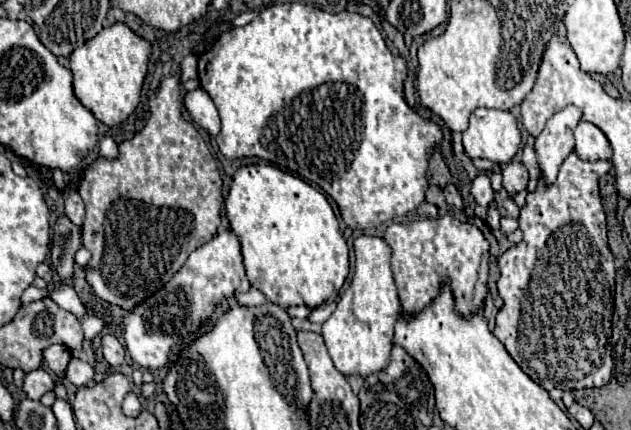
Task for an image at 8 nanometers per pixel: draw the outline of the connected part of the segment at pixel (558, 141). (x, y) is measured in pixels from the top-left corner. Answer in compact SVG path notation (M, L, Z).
M566 106L564 110L556 112L548 122L546 128L536 136L536 158L540 176L546 182L546 186L552 186L558 176L560 164L568 158L568 154L574 150L574 128L580 122L582 114L576 106Z

